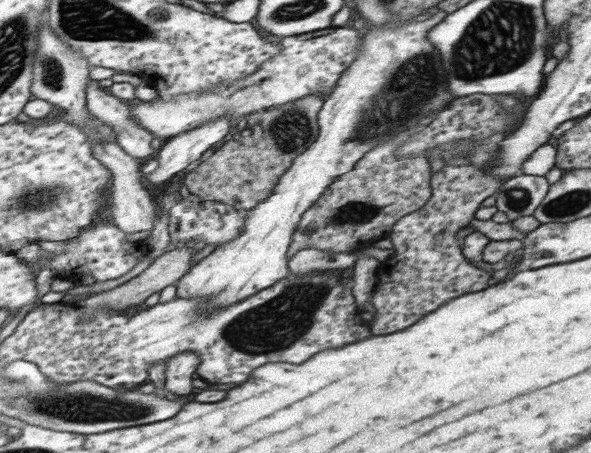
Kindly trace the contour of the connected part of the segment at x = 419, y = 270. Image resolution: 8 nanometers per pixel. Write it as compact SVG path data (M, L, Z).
M470 163L466 165L446 164L441 171L430 175L430 198L417 211L399 217L398 222L393 224L387 234L392 242L395 258L393 262L382 264L377 271L378 280L374 286L370 303L376 309L375 314L379 316L373 316L371 319L373 320L372 334L383 334L383 330L385 334L391 334L391 332L409 328L411 324L421 320L421 314L429 314L457 296L485 290L485 287L489 286L489 277L493 270L489 273L489 270L482 270L481 266L473 266L473 262L465 258L463 242L465 237L459 236L459 230L469 226L472 218L477 218L477 210L481 210L481 202L492 194L496 195L501 184L503 182L497 175L489 175L483 171L483 168L478 168Z

